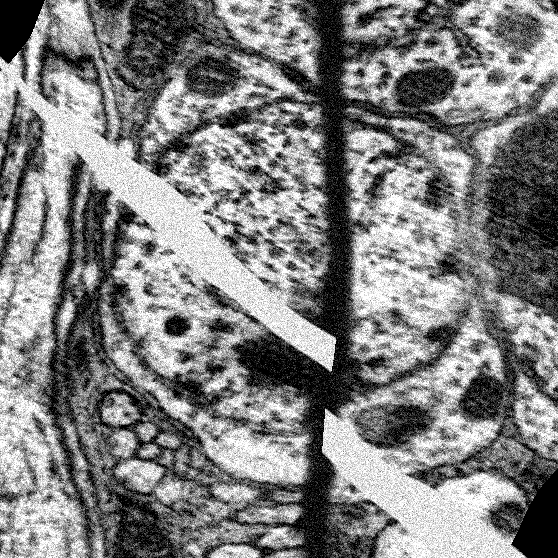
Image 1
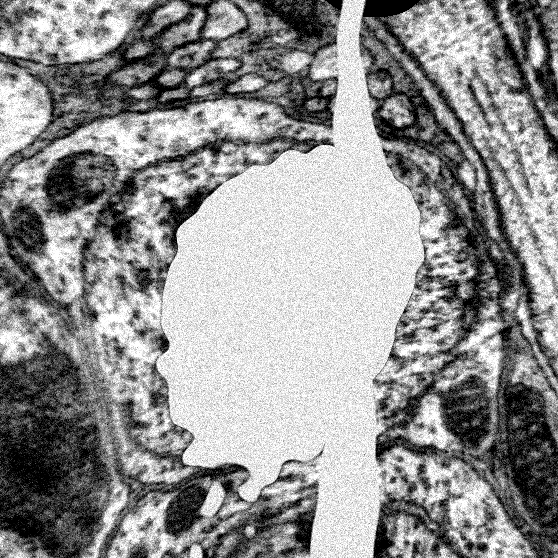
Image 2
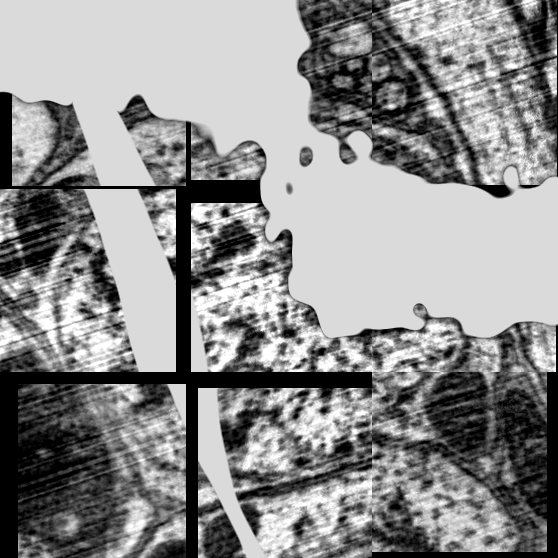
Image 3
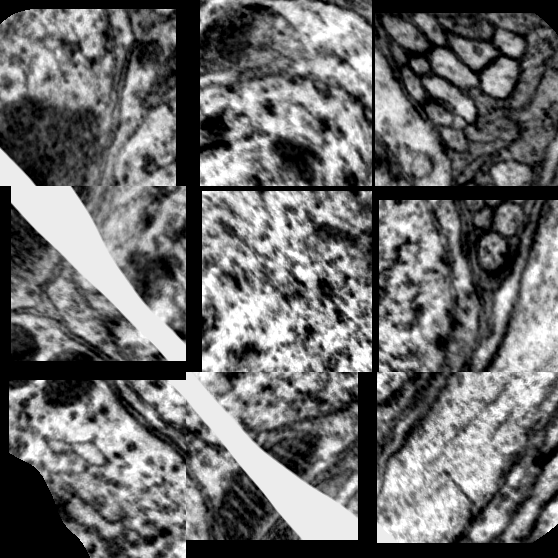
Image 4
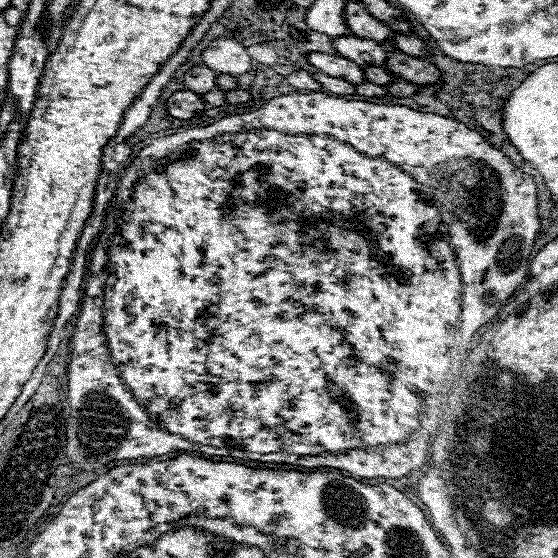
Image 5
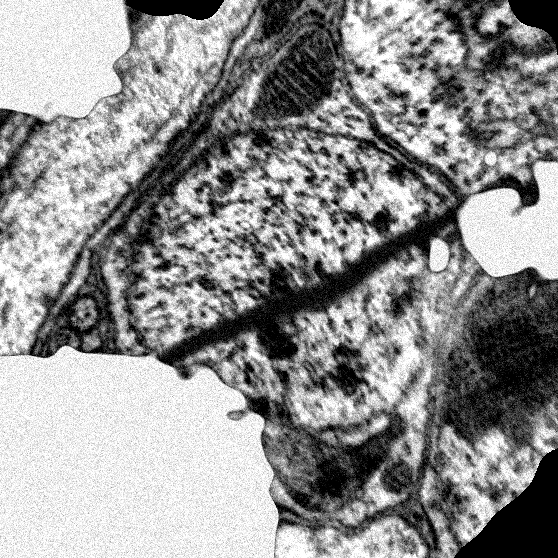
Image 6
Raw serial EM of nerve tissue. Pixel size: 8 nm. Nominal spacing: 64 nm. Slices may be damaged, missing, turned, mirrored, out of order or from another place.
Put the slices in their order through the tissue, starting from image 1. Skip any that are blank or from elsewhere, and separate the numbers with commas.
1, 2, 5, 3, 4, 6

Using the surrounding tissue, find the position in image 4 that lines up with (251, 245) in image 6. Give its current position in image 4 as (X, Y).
(349, 322)

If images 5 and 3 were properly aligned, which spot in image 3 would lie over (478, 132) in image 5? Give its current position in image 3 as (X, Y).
(75, 152)

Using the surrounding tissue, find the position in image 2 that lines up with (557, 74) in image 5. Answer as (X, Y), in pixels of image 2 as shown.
(9, 72)

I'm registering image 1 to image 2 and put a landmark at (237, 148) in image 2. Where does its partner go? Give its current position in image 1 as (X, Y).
(261, 422)

